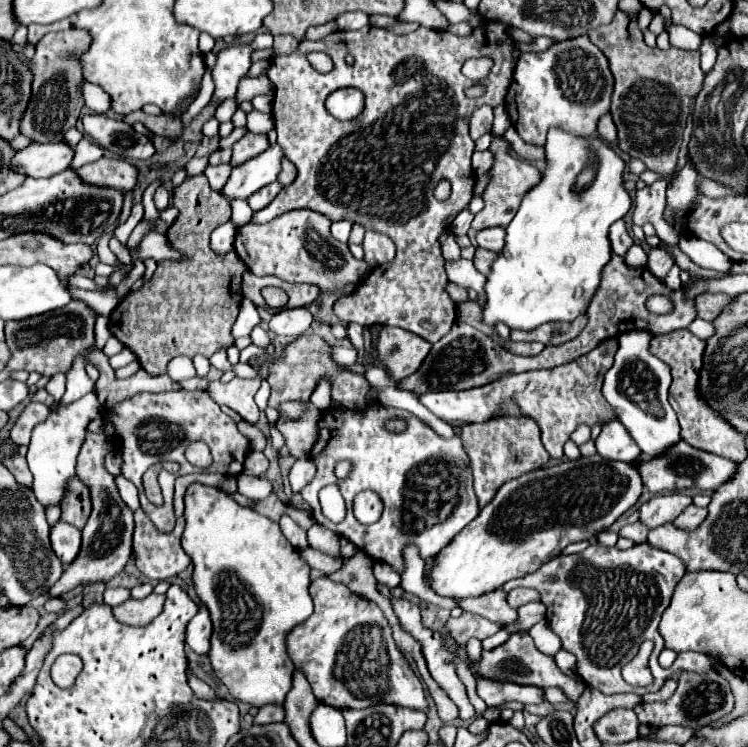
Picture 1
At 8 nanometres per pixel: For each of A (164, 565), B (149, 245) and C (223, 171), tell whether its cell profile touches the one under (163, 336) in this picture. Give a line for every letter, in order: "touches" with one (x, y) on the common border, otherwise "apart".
A: apart
B: touches (173, 246)
C: touches (209, 185)

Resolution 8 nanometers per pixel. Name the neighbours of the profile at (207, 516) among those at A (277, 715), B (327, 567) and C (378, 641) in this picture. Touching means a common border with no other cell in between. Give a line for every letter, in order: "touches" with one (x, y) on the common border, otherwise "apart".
A: touches (270, 703)
B: touches (303, 561)
C: touches (299, 623)

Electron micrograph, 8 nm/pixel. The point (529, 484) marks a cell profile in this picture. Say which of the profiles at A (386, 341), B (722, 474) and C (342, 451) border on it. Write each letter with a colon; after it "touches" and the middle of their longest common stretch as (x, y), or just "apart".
A: apart
B: touches (639, 476)
C: touches (458, 532)

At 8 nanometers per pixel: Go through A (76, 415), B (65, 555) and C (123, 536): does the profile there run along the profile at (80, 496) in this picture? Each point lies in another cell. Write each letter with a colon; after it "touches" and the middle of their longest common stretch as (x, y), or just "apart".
A: touches (65, 487)
B: touches (70, 523)
C: touches (89, 498)

